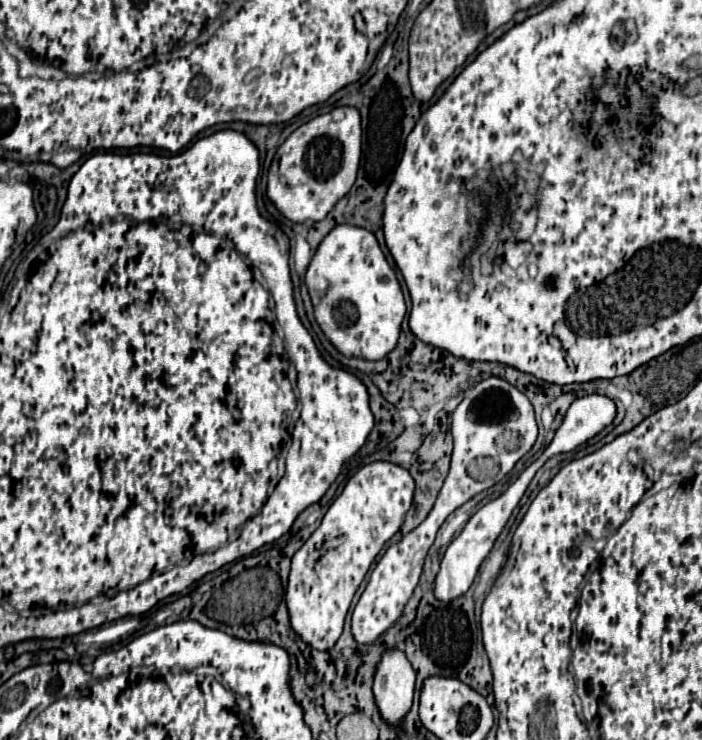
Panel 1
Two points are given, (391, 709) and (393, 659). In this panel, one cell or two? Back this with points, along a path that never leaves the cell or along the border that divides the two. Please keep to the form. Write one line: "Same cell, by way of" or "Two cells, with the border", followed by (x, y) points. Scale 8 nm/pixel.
Same cell, by way of (392, 684)

